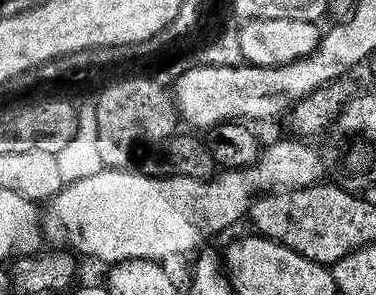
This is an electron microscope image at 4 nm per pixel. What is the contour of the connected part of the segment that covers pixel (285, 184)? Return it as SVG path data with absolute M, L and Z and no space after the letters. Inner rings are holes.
M296 141L300 143L274 143L265 148L262 152L262 159L254 167L249 167L243 171L227 171L219 174L217 177L207 181L204 179L153 179L141 173L133 175L129 169L121 171L111 171L105 169L97 173L94 177L85 178L82 181L76 181L66 185L61 192L48 203L44 211L44 235L47 240L50 239L54 243L70 242L75 247L73 250L79 256L87 255L90 259L99 259L100 262L106 263L105 265L113 265L115 263L123 263L124 261L152 261L153 263L165 264L166 259L178 259L181 255L193 256L199 249L205 248L209 239L214 239L217 235L225 233L229 227L237 225L241 219L245 220L250 214L250 206L254 204L254 200L259 198L263 193L285 193L288 191L295 191L296 189L304 189L305 187L313 187L316 183L321 183L327 178L326 163L309 147L309 142Z

